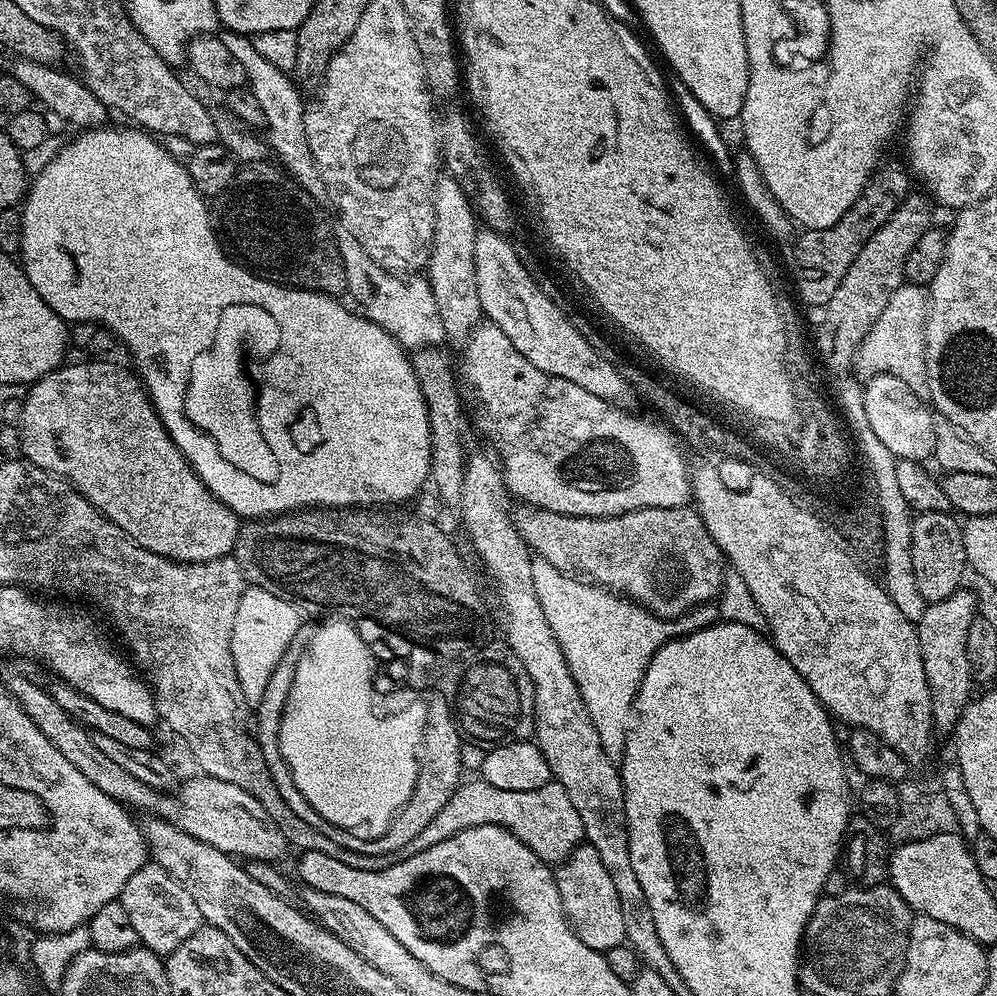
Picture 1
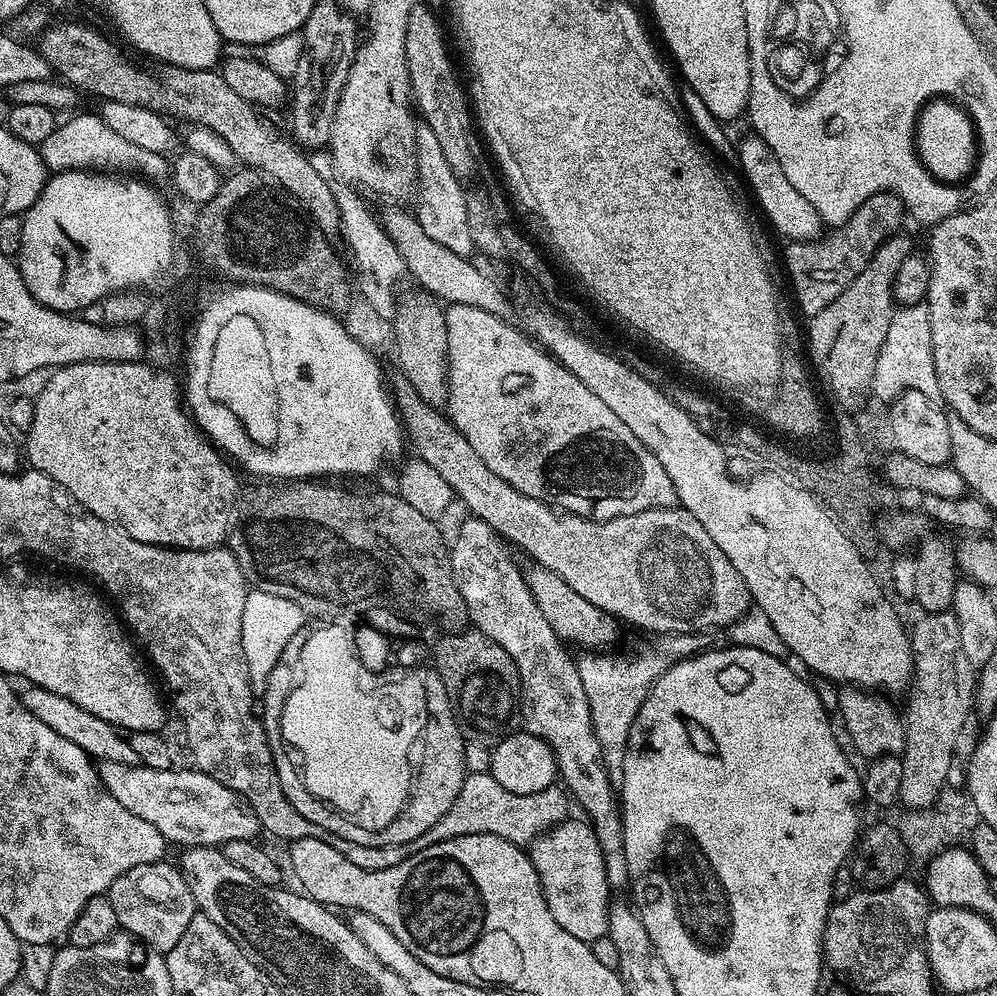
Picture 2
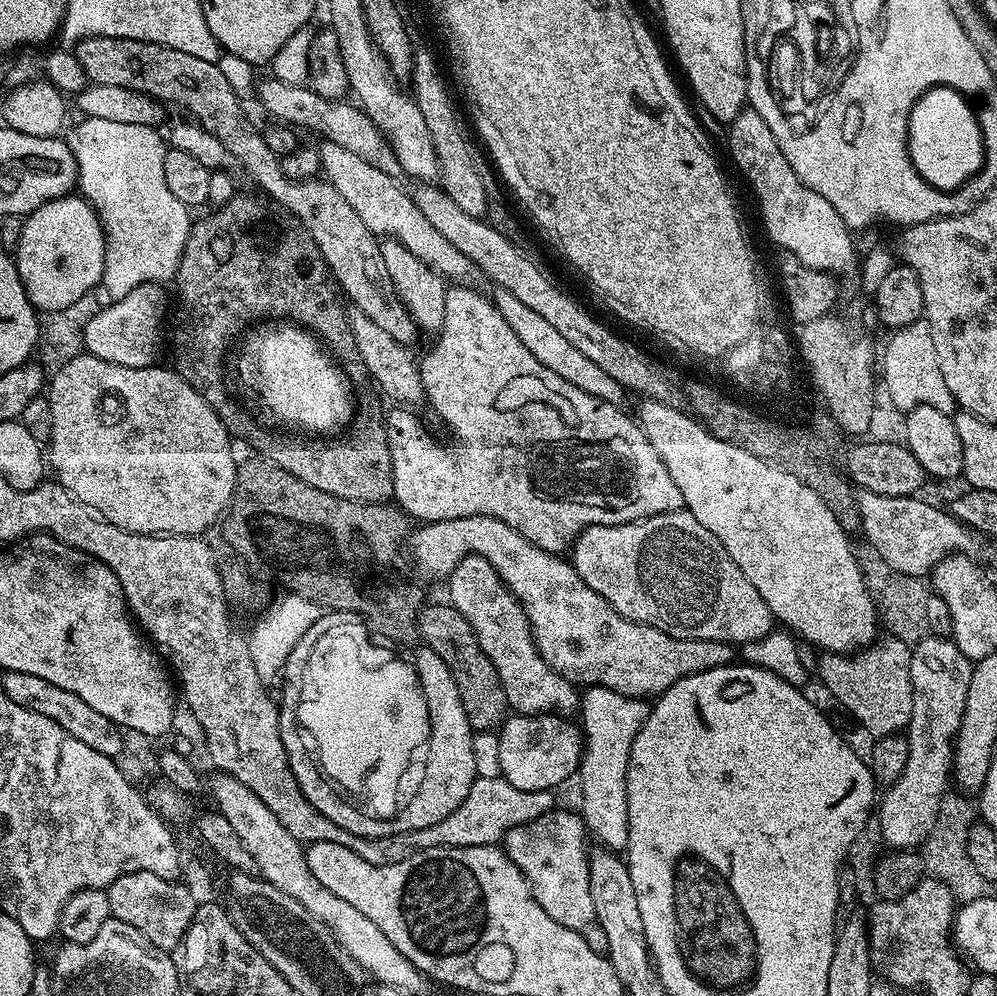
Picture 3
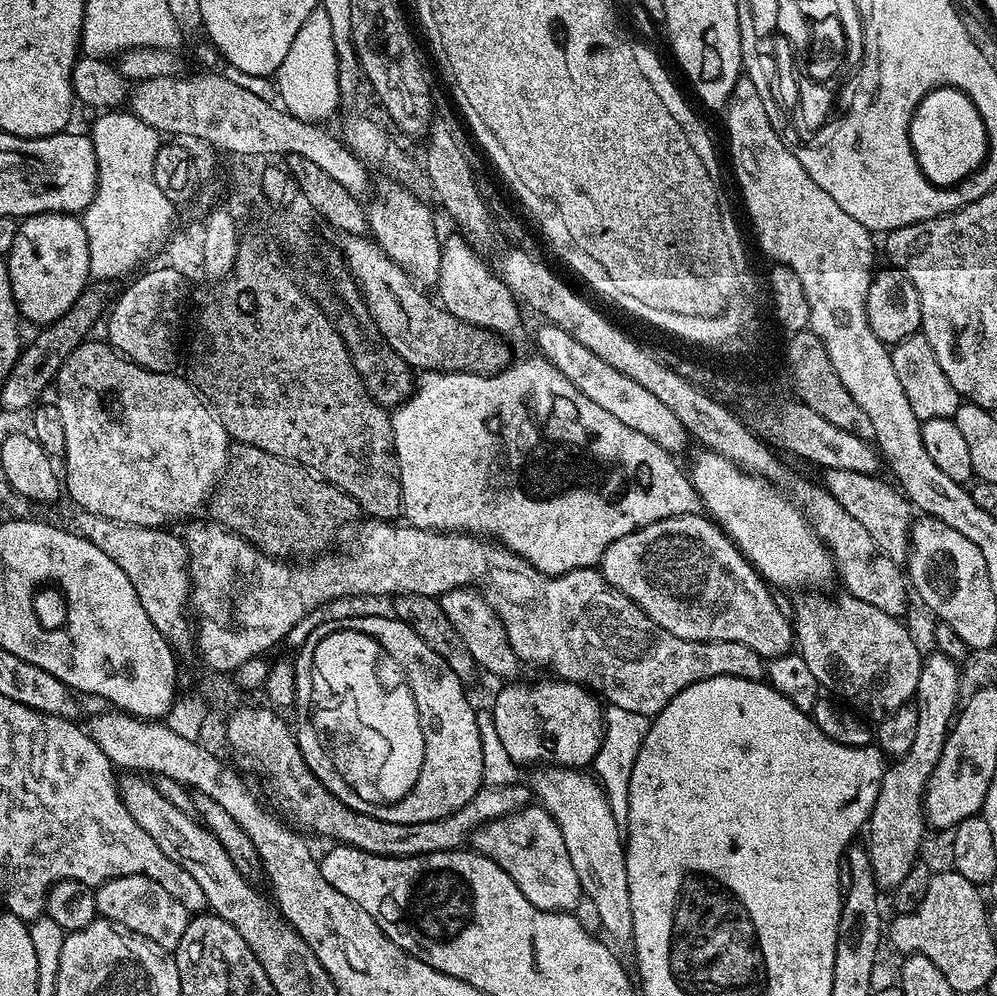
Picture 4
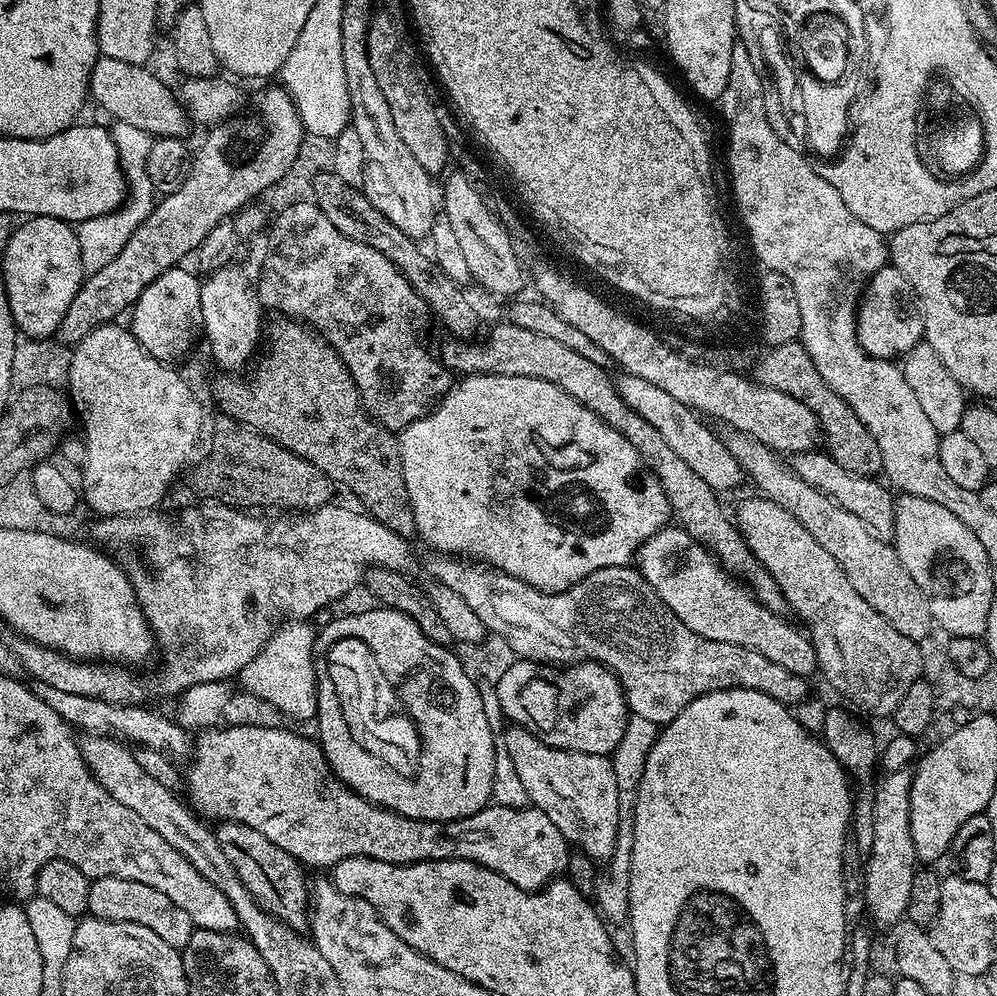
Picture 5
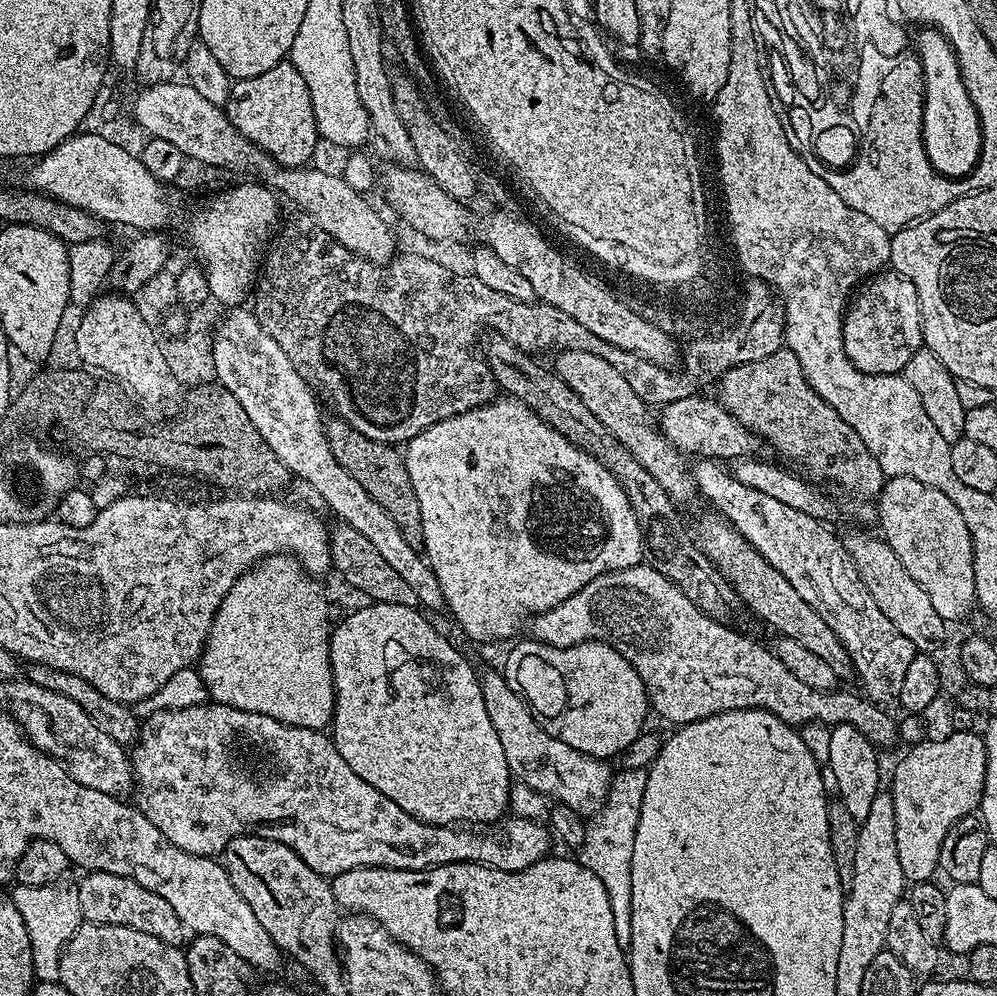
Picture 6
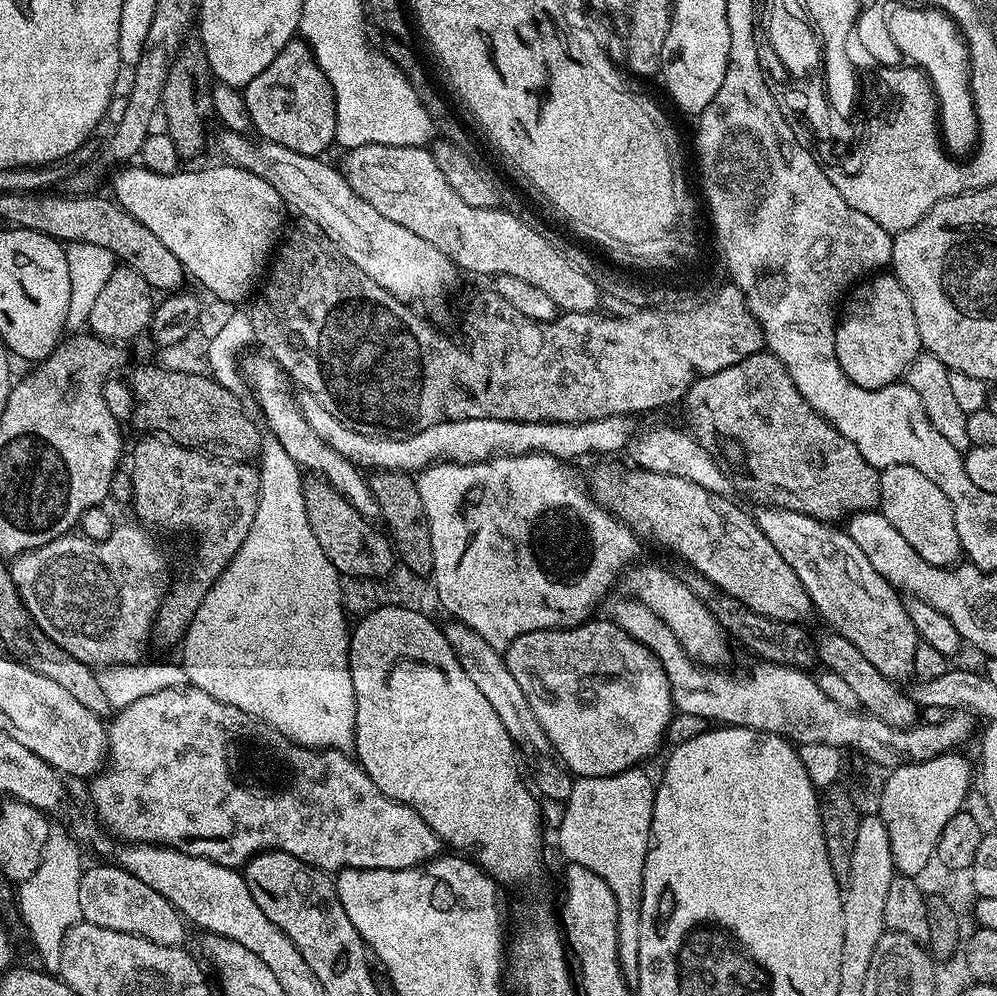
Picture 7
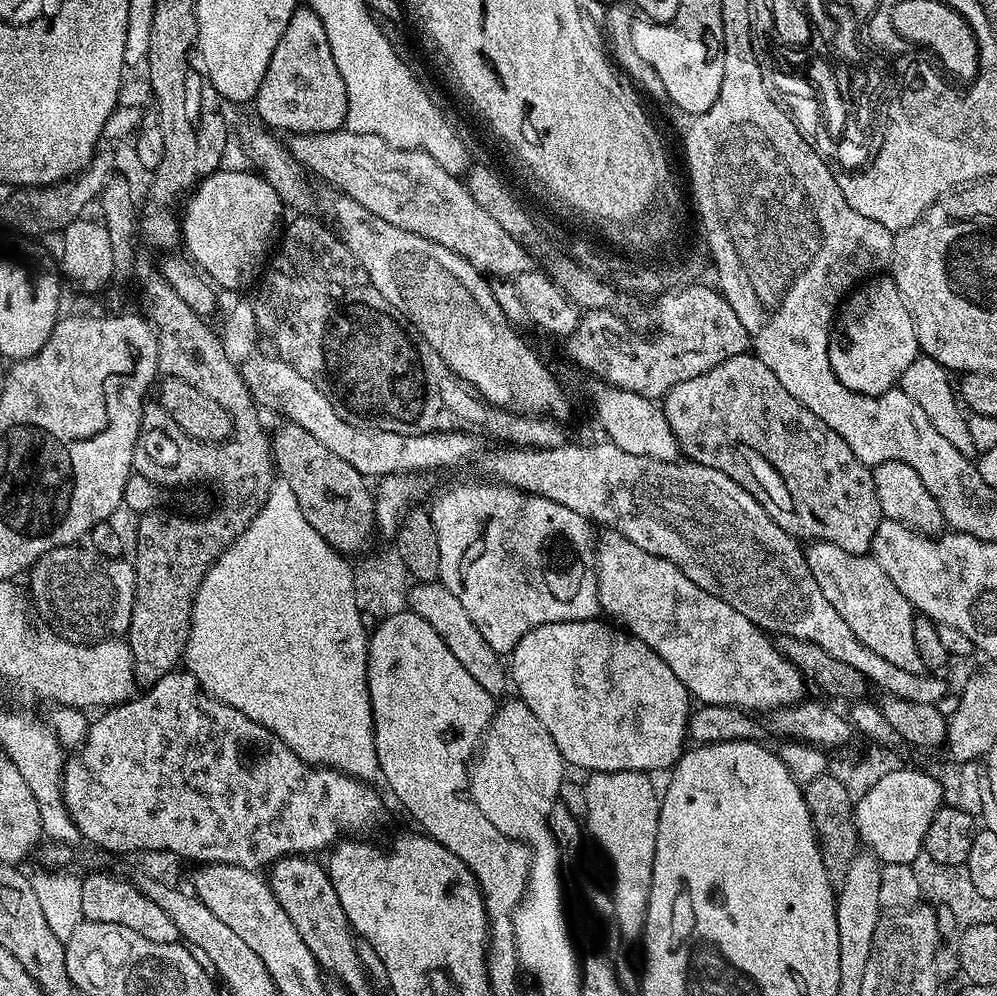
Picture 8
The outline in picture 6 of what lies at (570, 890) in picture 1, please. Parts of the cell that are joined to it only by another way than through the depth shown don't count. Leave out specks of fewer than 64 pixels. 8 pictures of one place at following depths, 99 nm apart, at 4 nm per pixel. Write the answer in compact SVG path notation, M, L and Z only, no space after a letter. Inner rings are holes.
M215 702L186 706L185 709L162 709L153 711L150 716L152 717L148 720L148 728L144 726L139 729L138 743L130 752L134 793L136 792L134 804L146 818L150 818L150 822L154 822L154 826L158 826L158 830L162 830L162 834L166 834L166 838L170 842L174 842L174 846L178 846L190 854L216 858L223 853L224 847L234 838L255 833L262 838L270 838L290 846L290 850L294 850L294 854L298 854L298 858L302 858L302 862L306 862L306 866L310 866L310 870L314 870L319 876L325 878L331 878L355 868L401 868L421 872L427 868L437 868L447 864L481 864L494 870L521 872L549 855L550 832L539 820L527 820L522 817L509 819L510 822L505 826L504 832L477 830L472 826L425 824L416 816L402 810L402 806L398 806L398 802L386 798L386 794L382 794L382 790L378 790L373 784L366 782L358 774L354 774L354 770L350 770L349 764L346 763L346 758L342 758L342 754L338 754L336 744L327 731L290 726L278 722L266 714L254 714L246 710L238 710L229 704Z

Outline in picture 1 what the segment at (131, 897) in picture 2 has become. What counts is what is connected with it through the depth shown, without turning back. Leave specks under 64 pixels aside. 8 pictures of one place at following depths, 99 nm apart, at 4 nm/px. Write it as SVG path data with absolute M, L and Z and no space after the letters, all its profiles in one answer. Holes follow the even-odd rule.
M155 862L143 864L137 872L130 874L130 882L126 882L118 899L134 925L139 943L161 958L178 950L178 946L202 926L198 902L194 902L188 891Z

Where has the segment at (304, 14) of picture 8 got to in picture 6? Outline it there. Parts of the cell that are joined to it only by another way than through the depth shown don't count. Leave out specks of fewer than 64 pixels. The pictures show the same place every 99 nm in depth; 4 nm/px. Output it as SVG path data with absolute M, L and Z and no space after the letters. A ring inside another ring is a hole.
M281 62L270 66L262 74L254 74L254 78L235 81L230 90L230 98L226 105L228 120L252 144L258 145L263 152L273 156L281 168L302 168L317 155L316 144L321 143L320 131L314 118L314 106L310 100L310 90L306 86L306 78L298 74L298 70L290 62Z

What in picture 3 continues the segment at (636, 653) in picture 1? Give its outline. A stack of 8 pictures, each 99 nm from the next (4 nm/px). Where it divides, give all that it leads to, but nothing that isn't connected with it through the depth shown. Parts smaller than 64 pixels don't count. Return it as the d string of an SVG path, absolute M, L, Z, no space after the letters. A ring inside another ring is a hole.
M592 686L583 693L578 709L578 716L584 719L582 723L582 759L578 769L578 781L580 780L580 792L584 795L584 805L578 811L584 821L585 829L588 829L606 840L628 839L628 807L626 806L626 770L630 762L630 750L634 746L634 738L638 730L646 722L650 704L647 699L634 696L623 696L609 688Z

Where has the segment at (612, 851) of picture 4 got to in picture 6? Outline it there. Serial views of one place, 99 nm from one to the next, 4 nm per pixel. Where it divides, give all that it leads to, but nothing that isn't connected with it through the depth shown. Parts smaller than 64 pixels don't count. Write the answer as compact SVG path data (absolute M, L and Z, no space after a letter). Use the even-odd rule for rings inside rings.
M503 671L488 672L485 676L483 673L479 682L482 702L486 702L486 714L490 714L498 742L502 742L506 766L513 777L540 792L549 801L570 806L584 818L599 813L607 801L608 788L614 779L613 765L582 754L574 750L574 746L566 746L566 742L551 736L533 718L527 702L508 685Z

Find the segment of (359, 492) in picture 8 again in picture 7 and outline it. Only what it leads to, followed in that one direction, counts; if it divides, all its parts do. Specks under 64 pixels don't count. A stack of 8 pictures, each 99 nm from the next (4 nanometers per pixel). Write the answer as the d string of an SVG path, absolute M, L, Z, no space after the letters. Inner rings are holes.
M312 478L312 481L309 479L304 485L304 501L306 502L306 518L310 518L310 530L314 530L314 538L318 538L318 546L322 546L326 558L334 562L341 577L379 580L391 575L394 569L394 548L389 537L379 527L376 529L377 525L373 521L358 514L358 510L354 510L352 503L338 490L334 490L334 486L325 484L319 478Z

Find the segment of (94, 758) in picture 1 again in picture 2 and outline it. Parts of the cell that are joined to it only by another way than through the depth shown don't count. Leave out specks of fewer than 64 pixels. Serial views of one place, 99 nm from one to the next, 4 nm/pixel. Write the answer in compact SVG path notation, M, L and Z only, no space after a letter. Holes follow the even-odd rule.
M101 760L100 780L130 810L145 822L150 822L169 845L184 844L189 848L216 848L234 839L255 841L262 829L258 814L234 790L205 772L191 767L147 768L145 764L123 764Z

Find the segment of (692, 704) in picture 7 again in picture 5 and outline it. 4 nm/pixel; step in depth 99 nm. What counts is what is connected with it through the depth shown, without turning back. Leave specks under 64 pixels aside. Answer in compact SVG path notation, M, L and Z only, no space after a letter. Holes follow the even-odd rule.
M447 554L433 555L428 564L431 579L442 586L450 586L482 622L489 633L501 635L521 660L536 660L540 664L571 666L591 662L602 664L620 680L628 711L638 718L647 718L657 726L670 723L685 706L707 692L727 688L749 688L762 694L770 694L778 702L795 706L809 693L805 677L790 674L782 666L770 662L758 650L746 650L746 646L734 646L730 642L714 642L694 634L652 591L639 571L631 567L594 570L561 592L540 592L534 586L522 582L496 568L479 562L469 562Z

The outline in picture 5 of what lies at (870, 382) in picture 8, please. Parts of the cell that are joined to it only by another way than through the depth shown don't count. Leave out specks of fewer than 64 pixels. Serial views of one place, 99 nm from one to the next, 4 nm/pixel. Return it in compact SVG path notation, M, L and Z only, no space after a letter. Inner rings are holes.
M885 266L868 279L856 309L856 337L866 354L879 360L895 361L924 340L924 314L916 291L902 270Z

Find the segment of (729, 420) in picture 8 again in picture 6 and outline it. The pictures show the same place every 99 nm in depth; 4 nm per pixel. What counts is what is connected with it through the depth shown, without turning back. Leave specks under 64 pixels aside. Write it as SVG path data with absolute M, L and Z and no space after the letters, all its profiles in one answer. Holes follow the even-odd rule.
M788 347L778 349L770 358L729 368L719 380L720 405L778 455L793 460L801 473L816 482L829 480L860 502L879 497L886 477L878 458L866 450L866 442L854 434L838 410L812 389L806 374L802 374L802 364Z

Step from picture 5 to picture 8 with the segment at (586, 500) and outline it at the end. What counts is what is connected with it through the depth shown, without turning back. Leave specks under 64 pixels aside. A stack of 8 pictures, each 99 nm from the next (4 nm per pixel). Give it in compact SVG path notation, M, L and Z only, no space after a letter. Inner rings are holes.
M495 482L480 483L484 484L456 484L453 488L446 489L436 501L434 501L435 499L431 501L430 511L434 522L434 530L438 534L439 583L444 584L446 590L450 590L450 594L454 594L454 598L458 598L458 602L462 602L462 607L465 608L466 614L470 614L470 618L474 621L474 626L478 626L478 631L482 633L482 638L486 638L486 642L490 642L490 646L495 652L511 654L518 646L518 642L522 642L522 638L526 634L530 634L532 628L546 626L554 622L597 619L601 615L602 609L598 598L598 578L596 577L595 567L593 567L594 532L592 536L592 529L594 528L589 520L582 514L570 510L570 506L562 506L558 502L550 502L550 498L535 496L505 484ZM544 552L580 552L581 568L574 569L569 576L563 576L562 573L556 572L555 566L548 561L548 556Z

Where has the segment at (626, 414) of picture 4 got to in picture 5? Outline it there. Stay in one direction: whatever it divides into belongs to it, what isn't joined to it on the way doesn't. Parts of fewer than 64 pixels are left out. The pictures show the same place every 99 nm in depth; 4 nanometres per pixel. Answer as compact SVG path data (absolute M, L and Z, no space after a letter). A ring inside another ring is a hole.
M620 374L620 377L615 377L614 383L622 402L626 402L630 410L646 418L646 422L650 422L650 426L654 426L654 430L662 434L662 439L670 446L670 450L674 450L674 454L678 454L678 458L682 458L682 462L686 462L686 466L690 466L690 470L694 470L694 474L698 474L698 478L702 478L706 486L724 494L727 488L736 488L740 483L745 483L744 471L728 453L721 437L715 436L693 409L678 402L678 398L670 398L666 390L658 390L658 386L654 386L654 382L646 382L646 378Z

